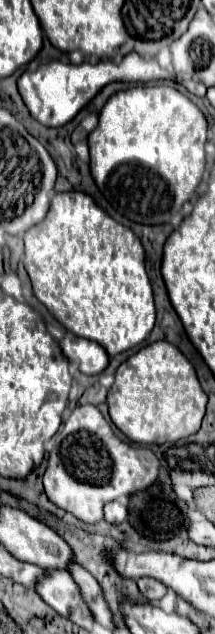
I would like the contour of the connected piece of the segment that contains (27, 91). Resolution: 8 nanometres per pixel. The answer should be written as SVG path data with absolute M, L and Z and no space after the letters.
M128 54L120 64L110 64L110 62L68 64L68 62L54 60L38 66L34 72L26 70L18 78L18 90L32 118L36 118L44 126L58 128L70 122L110 82L116 82L116 80L150 82L150 80L162 80L162 78L164 78L164 68L160 68L154 60L140 58L138 54Z

